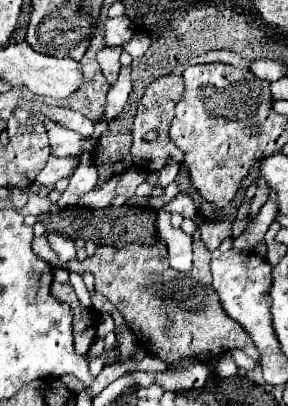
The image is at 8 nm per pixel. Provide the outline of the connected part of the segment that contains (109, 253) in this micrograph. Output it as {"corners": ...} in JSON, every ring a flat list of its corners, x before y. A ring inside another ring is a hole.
{"corners":[[162,239,154,245,130,245,124,249,114,247,98,247,96,253,84,261,72,259,68,263,68,271,84,273,90,271,94,275,96,291,106,295,110,303,122,313,128,327,134,331,138,343,152,355,162,361,176,363,184,357,194,361,210,361,210,357,218,357,228,349,242,349,256,363,260,361,260,351,252,343,240,323,226,315,222,309,216,291,212,289,210,275,210,251,198,239,192,243,194,251,194,269,190,273,174,271,168,265,168,249],[172,313,172,337,162,331,162,317]]}

